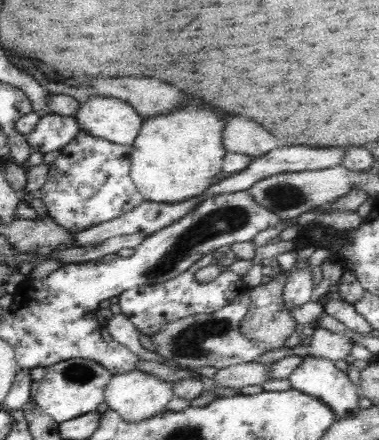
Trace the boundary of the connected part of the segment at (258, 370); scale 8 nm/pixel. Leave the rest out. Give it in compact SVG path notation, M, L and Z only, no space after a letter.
M257 362L237 364L219 369L212 378L223 388L239 390L244 386L262 385L265 381L271 380L270 372L268 372L270 368L271 364L258 364Z

